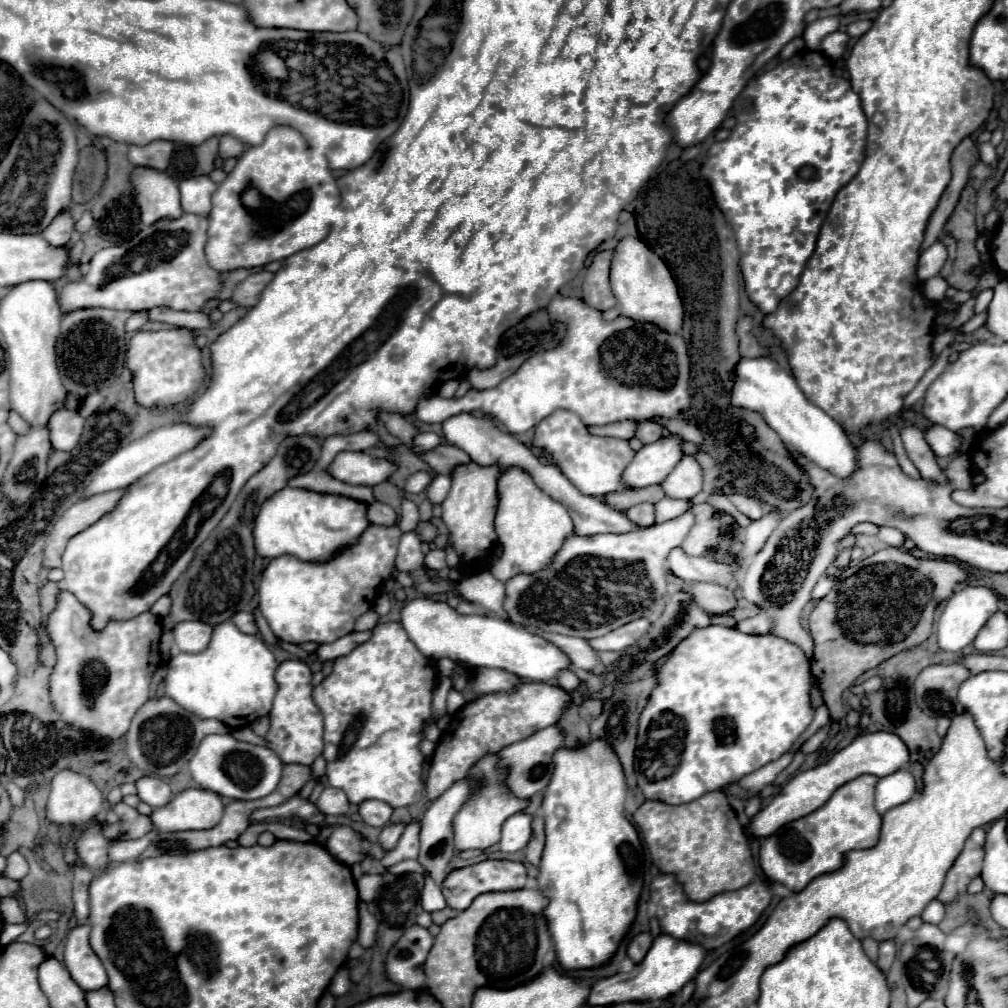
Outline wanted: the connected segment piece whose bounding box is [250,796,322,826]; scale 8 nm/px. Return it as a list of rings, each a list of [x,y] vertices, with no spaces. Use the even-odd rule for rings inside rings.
[[[300,796],[290,798],[288,802],[276,806],[276,808],[262,808],[262,810],[254,810],[250,814],[250,820],[254,822],[262,822],[266,818],[286,818],[286,816],[298,816],[304,822],[312,822],[322,826],[322,814],[318,812],[318,808],[314,804],[310,804],[308,800],[302,800]]]

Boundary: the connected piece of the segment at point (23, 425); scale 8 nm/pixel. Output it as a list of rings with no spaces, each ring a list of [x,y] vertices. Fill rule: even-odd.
[[[10,411],[9,413],[9,425],[17,435],[24,435],[29,430],[29,425],[21,418],[16,417],[16,413]]]

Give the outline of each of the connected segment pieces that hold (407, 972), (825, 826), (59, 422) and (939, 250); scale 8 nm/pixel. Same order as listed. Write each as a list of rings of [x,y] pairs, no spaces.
[[[422,926],[408,928],[404,936],[394,944],[386,958],[386,974],[392,982],[404,988],[418,990],[426,984],[424,962],[434,944],[430,932]]]
[[[862,776],[842,784],[838,796],[820,806],[816,812],[790,822],[776,834],[768,836],[760,846],[760,868],[772,882],[784,884],[792,892],[800,892],[812,878],[834,872],[842,866],[844,854],[850,850],[872,848],[880,836],[880,814],[874,808],[876,776]]]
[[[56,410],[48,422],[50,442],[54,450],[72,452],[82,436],[84,418],[74,410]]]
[[[934,242],[928,250],[922,252],[922,256],[918,258],[918,268],[916,268],[916,280],[920,284],[924,284],[926,280],[930,280],[930,276],[936,276],[942,268],[946,260],[946,248],[942,242]]]

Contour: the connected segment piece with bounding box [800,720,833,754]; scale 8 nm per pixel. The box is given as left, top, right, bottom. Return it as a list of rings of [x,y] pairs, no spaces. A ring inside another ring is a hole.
[[[831,720],[825,727],[821,728],[811,738],[809,738],[800,748],[805,754],[811,754],[821,748],[822,743],[827,738],[828,732],[831,728],[833,721]]]

